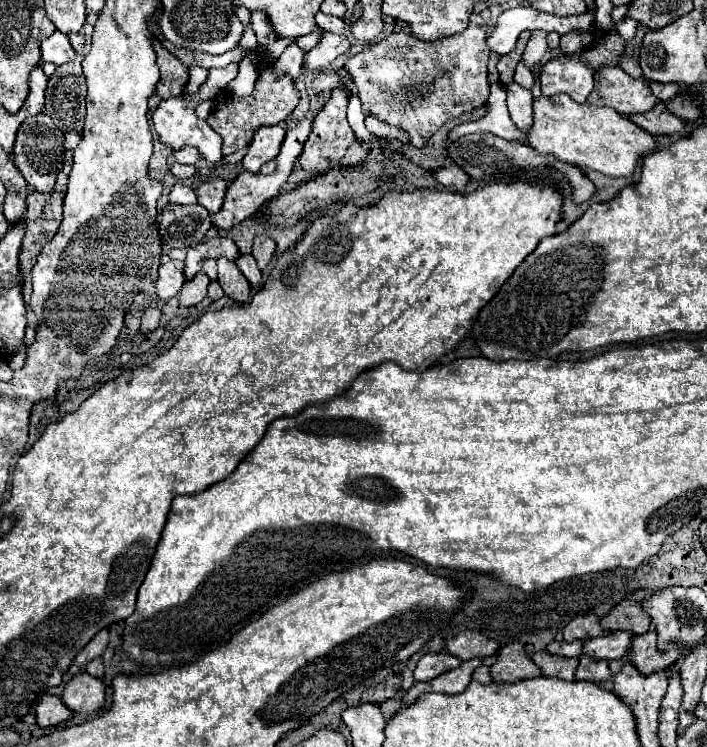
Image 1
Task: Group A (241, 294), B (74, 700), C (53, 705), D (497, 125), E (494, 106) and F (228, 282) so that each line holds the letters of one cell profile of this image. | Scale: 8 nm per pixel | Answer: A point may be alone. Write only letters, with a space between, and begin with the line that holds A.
A F
B
C
D E

